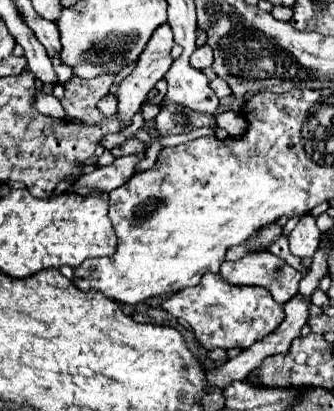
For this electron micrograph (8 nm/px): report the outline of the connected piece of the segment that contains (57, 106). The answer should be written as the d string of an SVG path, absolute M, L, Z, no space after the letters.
M40 94L38 100L36 100L36 108L38 108L42 114L54 116L54 118L66 118L66 112L64 112L60 100L56 100L52 94L50 94L50 96Z

